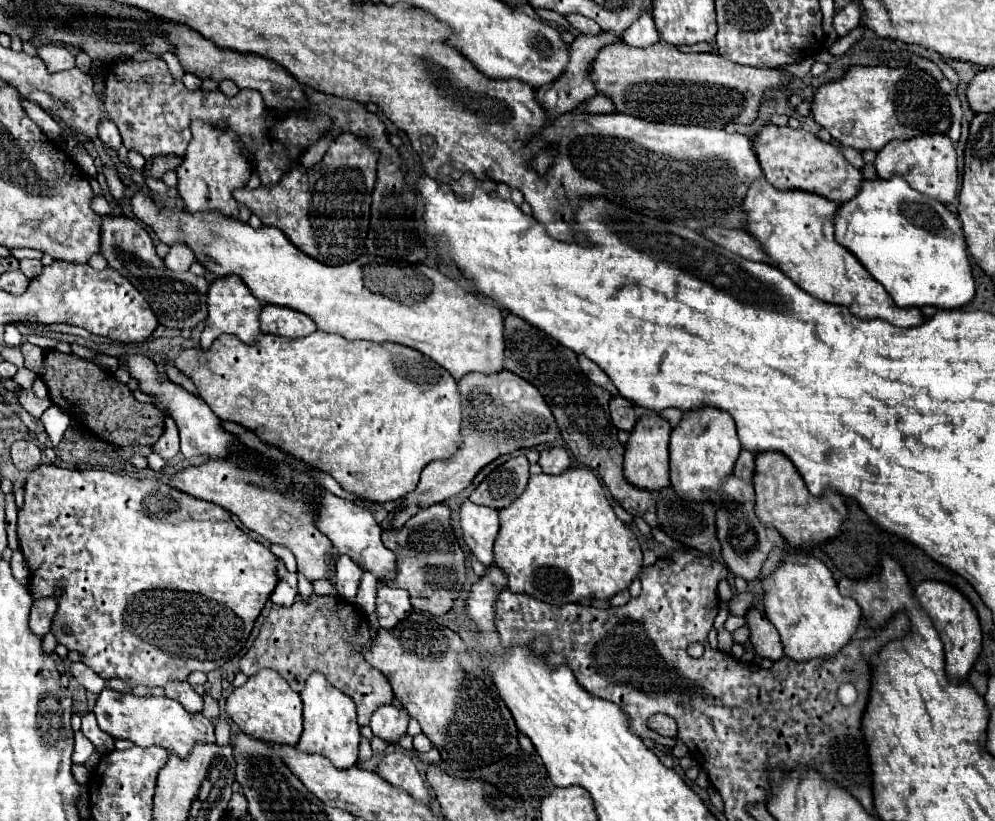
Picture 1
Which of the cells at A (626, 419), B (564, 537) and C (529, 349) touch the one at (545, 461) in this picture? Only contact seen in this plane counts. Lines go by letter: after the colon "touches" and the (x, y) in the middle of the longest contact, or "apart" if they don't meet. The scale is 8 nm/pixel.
A: apart
B: touches (556, 474)
C: touches (569, 452)

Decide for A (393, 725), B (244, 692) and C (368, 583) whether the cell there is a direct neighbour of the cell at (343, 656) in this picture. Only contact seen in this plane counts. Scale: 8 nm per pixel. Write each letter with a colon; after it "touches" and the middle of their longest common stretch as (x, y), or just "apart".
A: touches (375, 710)
B: touches (265, 668)
C: touches (361, 608)

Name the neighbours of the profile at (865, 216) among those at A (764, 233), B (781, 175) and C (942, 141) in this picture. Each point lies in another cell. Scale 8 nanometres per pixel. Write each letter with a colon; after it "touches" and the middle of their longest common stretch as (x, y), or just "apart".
A: touches (865, 267)
B: touches (855, 194)
C: touches (913, 188)

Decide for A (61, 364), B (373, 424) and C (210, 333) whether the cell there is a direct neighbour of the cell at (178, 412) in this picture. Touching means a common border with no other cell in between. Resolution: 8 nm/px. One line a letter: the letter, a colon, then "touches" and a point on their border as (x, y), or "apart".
A: touches (158, 408)
B: touches (210, 408)
C: apart

